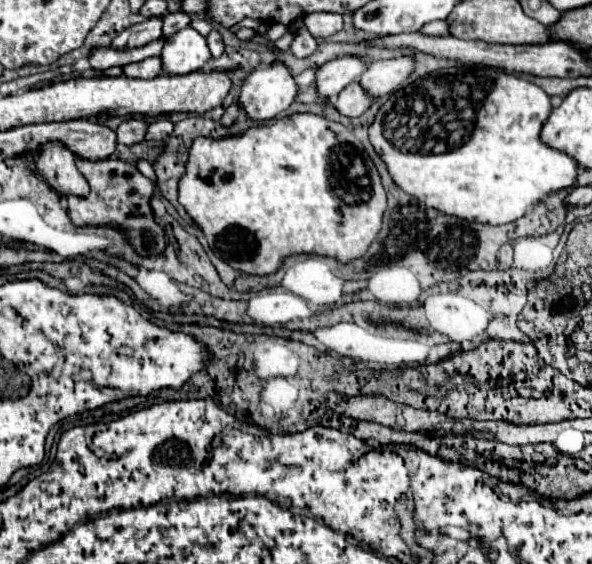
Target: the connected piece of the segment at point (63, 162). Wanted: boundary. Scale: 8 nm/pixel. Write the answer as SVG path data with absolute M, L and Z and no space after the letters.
M45 144L35 162L35 170L61 196L75 194L85 198L89 194L87 180L75 166L75 156L61 144Z

